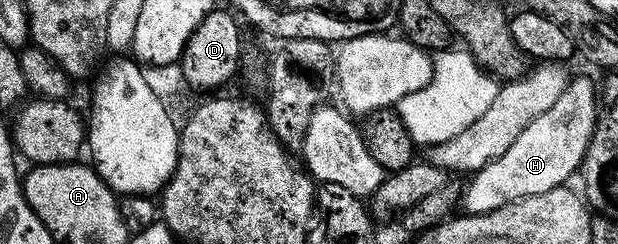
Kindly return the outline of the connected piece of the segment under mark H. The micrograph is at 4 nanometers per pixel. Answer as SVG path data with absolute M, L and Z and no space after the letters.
M587 76L572 77L567 88L551 108L527 124L518 139L498 160L477 170L461 194L461 206L468 214L486 214L527 195L542 195L564 185L585 158L597 122L599 98L597 84Z

